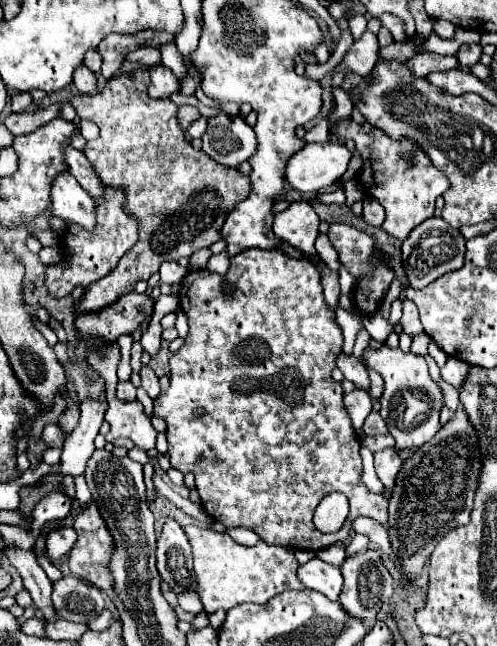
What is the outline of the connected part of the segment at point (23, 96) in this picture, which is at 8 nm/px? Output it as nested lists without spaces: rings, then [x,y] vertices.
[[[19,92],[17,96],[13,96],[13,102],[11,102],[11,110],[13,110],[13,112],[23,112],[23,110],[27,110],[31,104],[33,104],[31,96],[29,96],[27,92]]]

